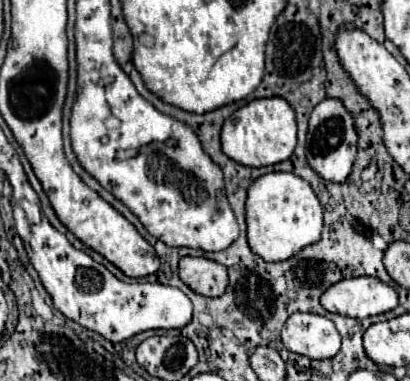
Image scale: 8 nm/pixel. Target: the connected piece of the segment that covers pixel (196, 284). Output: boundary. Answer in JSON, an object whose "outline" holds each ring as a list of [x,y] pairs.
{"outline":[[[185,256],[179,260],[179,278],[193,292],[207,298],[223,296],[229,284],[225,266],[207,258],[193,258],[193,256]]]}

